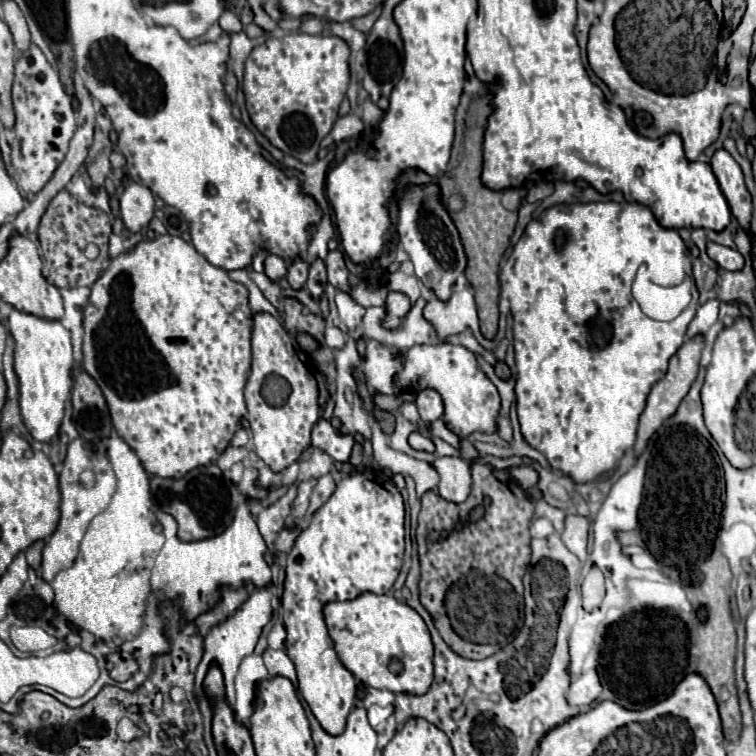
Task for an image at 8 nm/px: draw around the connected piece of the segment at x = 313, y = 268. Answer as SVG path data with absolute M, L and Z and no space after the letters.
M314 260L310 264L310 272L308 272L308 282L306 282L306 288L310 290L310 294L318 300L324 292L324 286L326 286L326 268L324 268L324 260Z

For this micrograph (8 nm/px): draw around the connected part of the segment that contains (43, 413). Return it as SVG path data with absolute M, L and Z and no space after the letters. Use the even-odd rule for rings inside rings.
M20 310L10 312L8 330L16 340L14 370L18 376L18 400L24 424L34 440L46 442L58 434L64 416L64 404L72 392L74 358L70 332L60 320L46 320Z

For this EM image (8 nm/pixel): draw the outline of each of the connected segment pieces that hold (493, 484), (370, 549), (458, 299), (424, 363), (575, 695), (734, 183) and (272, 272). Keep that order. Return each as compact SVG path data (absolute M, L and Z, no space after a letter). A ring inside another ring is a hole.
M476 462L472 466L472 490L462 504L436 498L436 490L430 490L422 496L422 510L418 516L418 556L420 556L420 602L434 618L436 628L444 642L460 656L482 660L500 650L500 644L474 644L462 640L450 626L446 614L444 596L454 580L476 570L498 574L508 580L514 592L522 594L522 576L528 564L514 564L514 560L530 560L530 534L528 526L534 516L534 504L526 492L506 476L488 464ZM436 498L436 500L434 500ZM436 510L436 512L434 512ZM434 560L434 564L432 564Z
M364 470L364 472L352 472L344 474L342 480L336 484L334 494L322 504L308 528L304 528L288 552L286 562L286 578L284 578L284 592L280 598L280 612L286 626L286 654L296 666L298 672L298 688L302 698L308 702L312 714L316 720L326 728L330 734L342 732L346 726L346 716L354 708L356 698L356 682L350 670L338 660L334 652L334 644L328 636L326 622L322 608L332 600L352 600L364 592L372 594L386 594L392 590L405 550L405 527L404 527L404 502L400 496L400 490L396 484L392 484L390 478L386 478L382 472Z
M466 286L460 292L452 292L448 302L440 302L436 296L428 298L428 304L424 308L426 320L430 320L436 328L436 332L444 332L444 336L450 334L460 334L466 328L472 330L476 340L484 348L496 348L498 340L504 336L502 330L494 340L488 340L482 336L480 326L478 326L478 314L476 314L476 304L474 304L474 292L470 286Z
M438 342L436 346L420 344L412 346L406 354L404 368L396 376L398 390L422 390L432 388L444 400L444 422L446 428L456 436L466 438L472 432L496 432L496 418L500 410L500 396L496 386L478 368L476 356L464 346L452 346L448 342Z
M584 672L580 678L576 678L572 682L572 688L568 692L568 700L572 704L590 706L596 700L596 696L600 696L600 692L602 692L602 684L600 684L596 672L590 672L590 674ZM576 684L578 684L578 688L576 688Z
M724 148L714 152L710 166L720 182L720 188L724 192L730 208L732 208L732 214L736 216L740 226L748 230L752 202L750 202L750 194L744 186L744 176L742 176L740 166L734 162L734 158Z
M270 254L270 256L264 260L264 272L268 274L268 278L280 280L280 278L286 276L286 262L284 262L280 256Z

